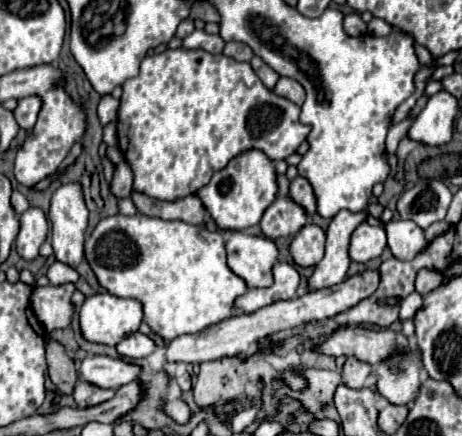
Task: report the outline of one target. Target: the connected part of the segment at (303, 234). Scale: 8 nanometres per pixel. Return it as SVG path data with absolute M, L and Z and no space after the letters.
M306 224L292 240L290 254L302 268L316 266L324 258L324 230L316 224Z

